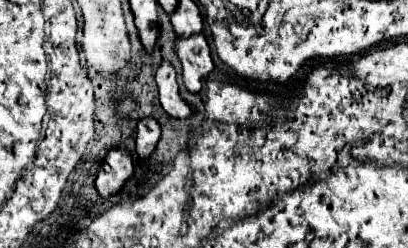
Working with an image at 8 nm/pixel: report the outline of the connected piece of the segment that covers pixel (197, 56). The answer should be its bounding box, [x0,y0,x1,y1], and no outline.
[174,34,214,92]

